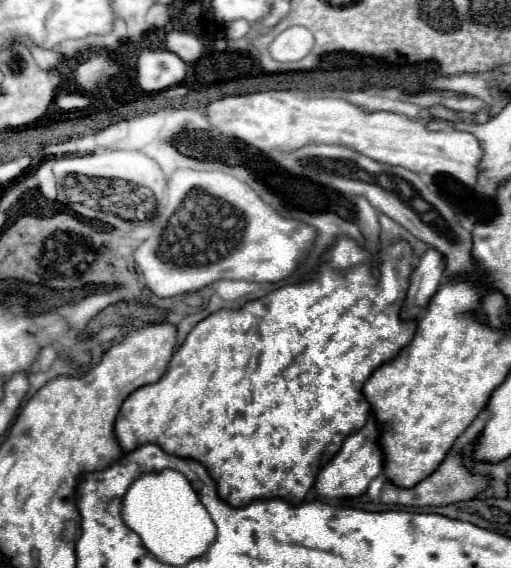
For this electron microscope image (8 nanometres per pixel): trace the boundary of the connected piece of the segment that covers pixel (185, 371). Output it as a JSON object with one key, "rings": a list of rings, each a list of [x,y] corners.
{"rings":[[[344,236],[344,238],[338,238],[334,248],[324,256],[322,264],[314,270],[314,278],[292,286],[282,286],[260,300],[248,302],[240,310],[218,310],[210,314],[206,320],[198,322],[188,334],[188,338],[184,340],[182,348],[174,352],[166,368],[166,374],[158,382],[138,388],[124,400],[114,422],[114,436],[122,452],[128,454],[144,444],[156,444],[166,454],[196,460],[208,470],[208,474],[216,482],[218,498],[230,506],[248,506],[254,500],[266,500],[266,498],[282,498],[294,506],[300,504],[306,492],[312,488],[318,470],[324,464],[328,464],[332,456],[336,456],[342,442],[350,434],[354,434],[368,422],[370,404],[362,396],[364,382],[376,368],[394,360],[398,352],[410,344],[416,330],[414,324],[400,324],[400,316],[396,316],[396,312],[400,312],[400,300],[404,300],[404,288],[408,288],[408,276],[412,274],[412,248],[406,242],[396,242],[390,248],[384,248],[380,252],[380,262],[378,262],[380,278],[372,276],[372,266],[374,266],[372,256],[368,256],[366,248]]]}

